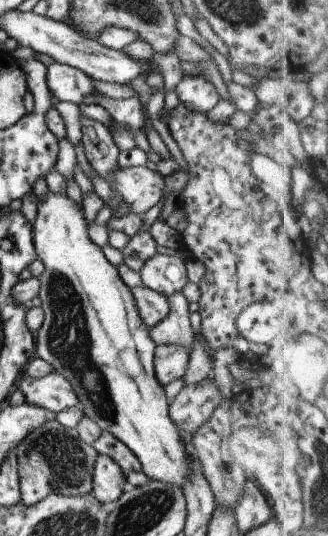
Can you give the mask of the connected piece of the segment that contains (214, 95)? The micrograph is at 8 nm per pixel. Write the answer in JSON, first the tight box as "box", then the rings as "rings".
{"box":[175,75,221,114],"rings":[[[185,75],[175,89],[179,103],[184,103],[190,111],[198,113],[205,114],[221,100],[216,87],[203,75]]]}

